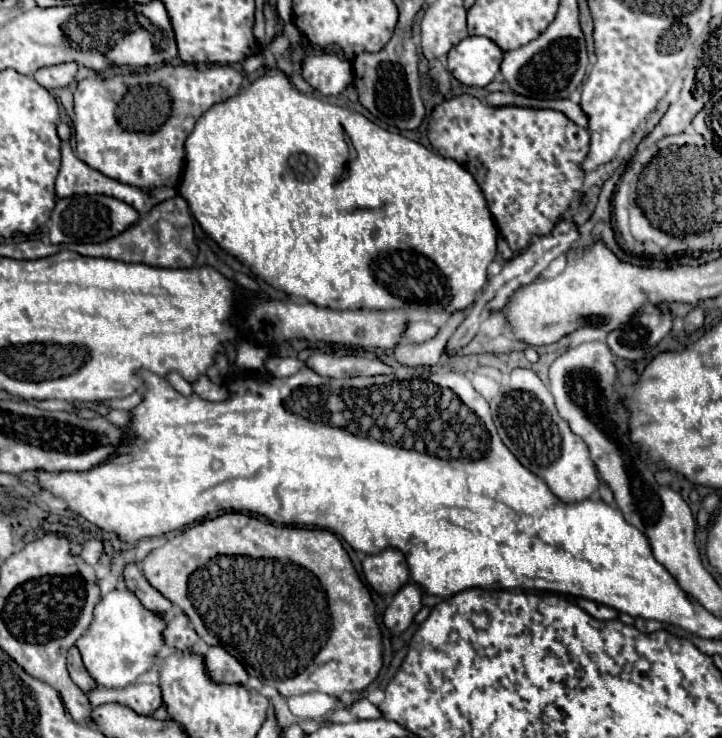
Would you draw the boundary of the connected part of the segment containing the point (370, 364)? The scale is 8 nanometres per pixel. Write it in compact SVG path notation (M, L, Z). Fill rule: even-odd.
M316 352L306 360L306 364L320 376L330 376L330 378L392 374L392 368L388 364L362 356L330 356Z

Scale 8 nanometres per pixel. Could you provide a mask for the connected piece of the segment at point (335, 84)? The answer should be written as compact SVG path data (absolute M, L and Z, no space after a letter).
M336 54L308 56L302 62L302 76L310 82L322 96L340 94L352 84L352 64Z

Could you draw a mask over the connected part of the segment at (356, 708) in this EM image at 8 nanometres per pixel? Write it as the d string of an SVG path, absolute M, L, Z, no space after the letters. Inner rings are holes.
M366 698L354 702L354 704L350 706L350 712L352 712L354 716L362 718L362 720L368 720L368 718L380 718L380 716L382 716L382 712L380 712L370 700L366 700Z

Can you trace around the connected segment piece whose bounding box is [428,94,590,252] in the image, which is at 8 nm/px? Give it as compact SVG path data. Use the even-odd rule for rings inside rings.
M468 94L444 100L434 108L428 122L428 140L440 156L452 158L460 166L470 170L486 196L488 208L500 234L506 238L514 252L524 250L534 234L550 234L554 224L566 214L574 192L580 190L584 182L580 162L586 158L590 146L590 136L586 128L574 124L562 112L516 106L492 108L488 104L484 106L478 98Z

